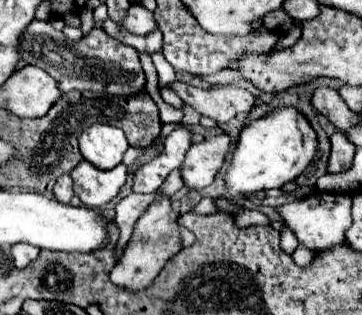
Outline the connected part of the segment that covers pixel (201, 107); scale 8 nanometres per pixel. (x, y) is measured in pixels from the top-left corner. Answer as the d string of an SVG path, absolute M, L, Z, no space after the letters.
M171 82L169 88L199 114L217 120L219 124L229 122L239 112L249 112L255 104L251 92L241 90L237 86L221 86L221 88L195 88L183 82Z

